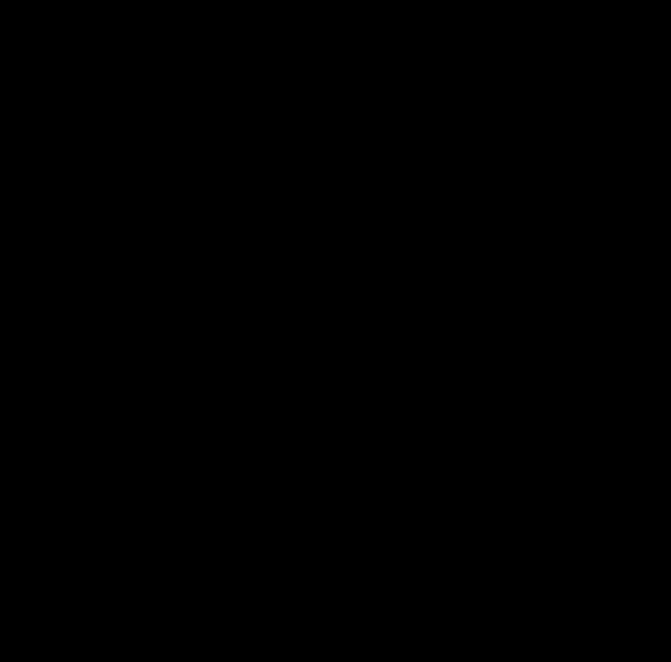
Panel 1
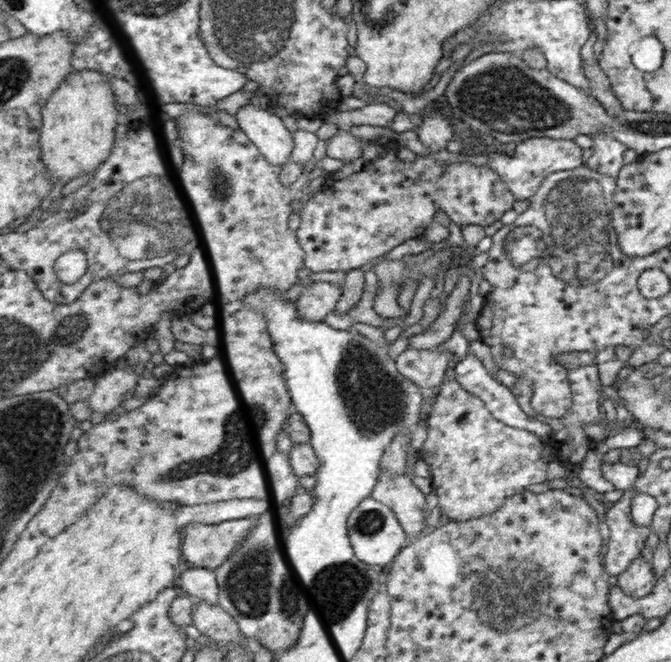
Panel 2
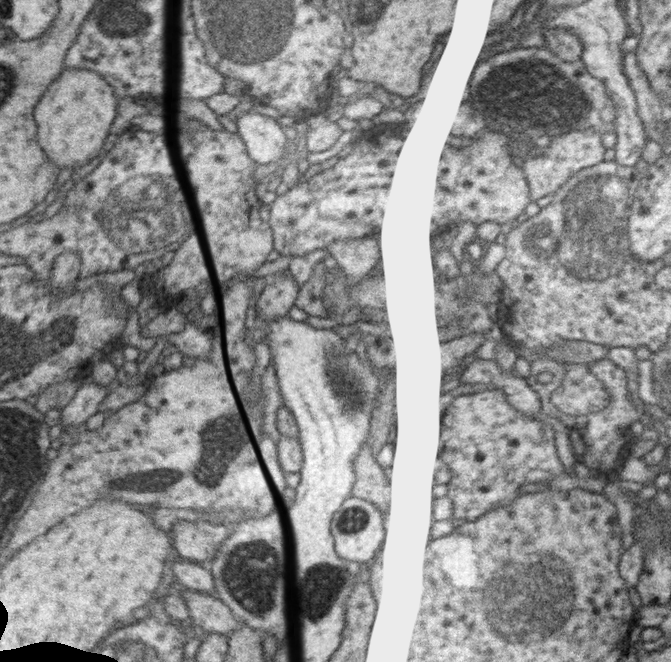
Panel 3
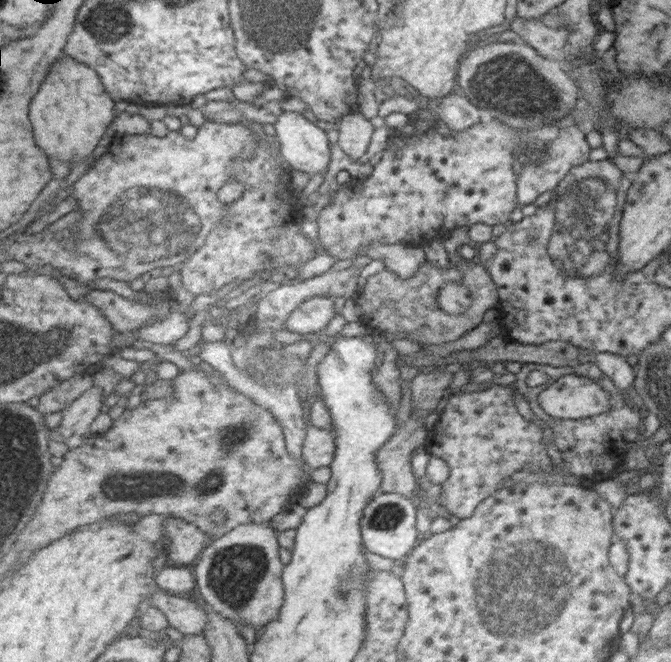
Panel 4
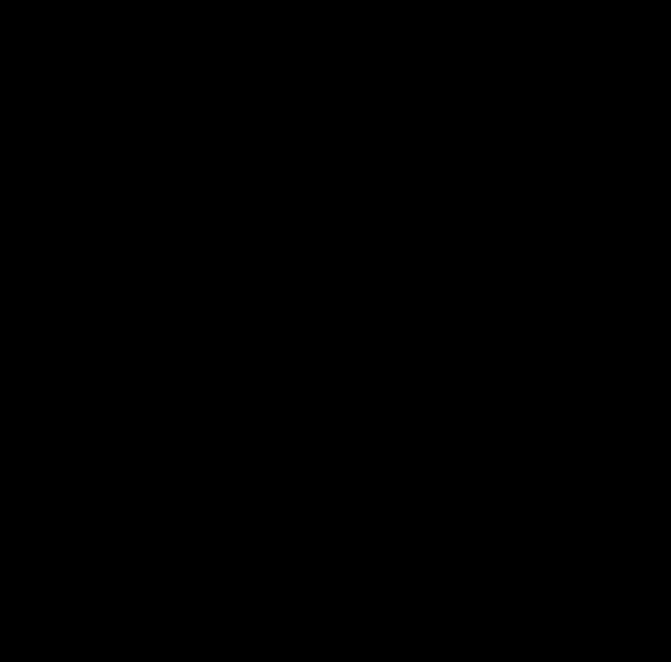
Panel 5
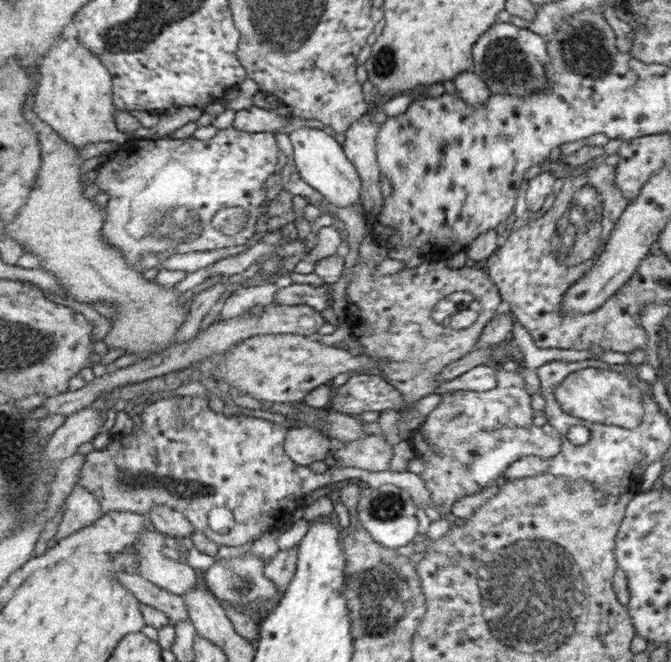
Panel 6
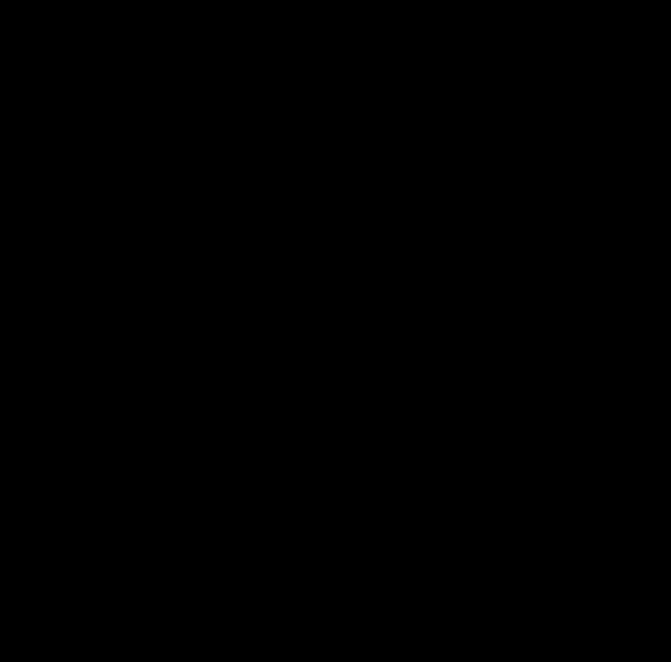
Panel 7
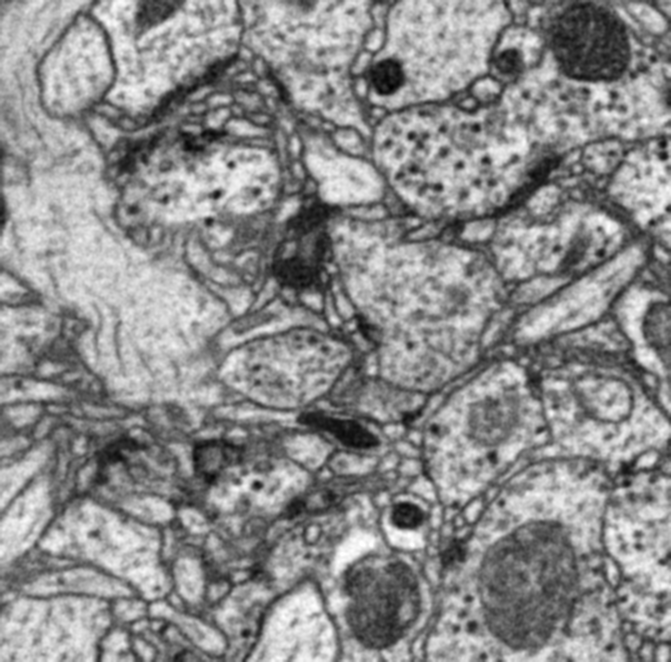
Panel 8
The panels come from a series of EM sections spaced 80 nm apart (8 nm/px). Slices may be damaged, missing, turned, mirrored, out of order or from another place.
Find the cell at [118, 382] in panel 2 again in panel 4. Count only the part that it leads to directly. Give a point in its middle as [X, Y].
[78, 419]

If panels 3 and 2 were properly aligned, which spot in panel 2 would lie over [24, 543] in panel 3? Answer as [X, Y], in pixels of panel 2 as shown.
[29, 555]

